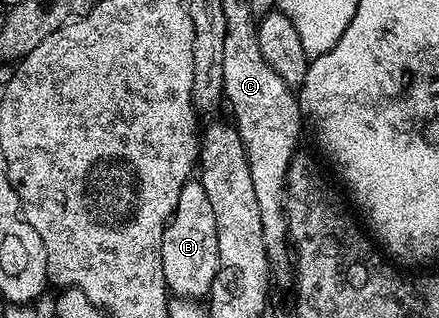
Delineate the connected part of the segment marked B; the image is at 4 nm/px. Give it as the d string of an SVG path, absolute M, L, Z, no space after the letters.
M191 179L184 190L180 190L180 202L176 202L174 215L166 221L162 239L162 265L166 287L175 297L193 301L209 297L218 269L218 243L212 202L208 202L208 190L204 190L201 179Z

